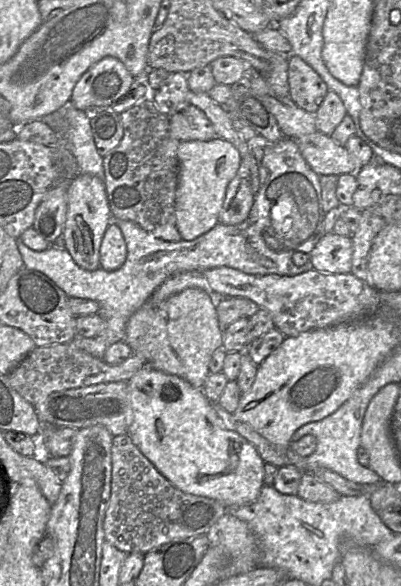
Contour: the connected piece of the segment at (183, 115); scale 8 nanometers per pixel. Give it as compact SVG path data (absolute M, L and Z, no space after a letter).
M186 103L169 115L172 136L183 141L208 141L218 137L213 124L195 105Z

